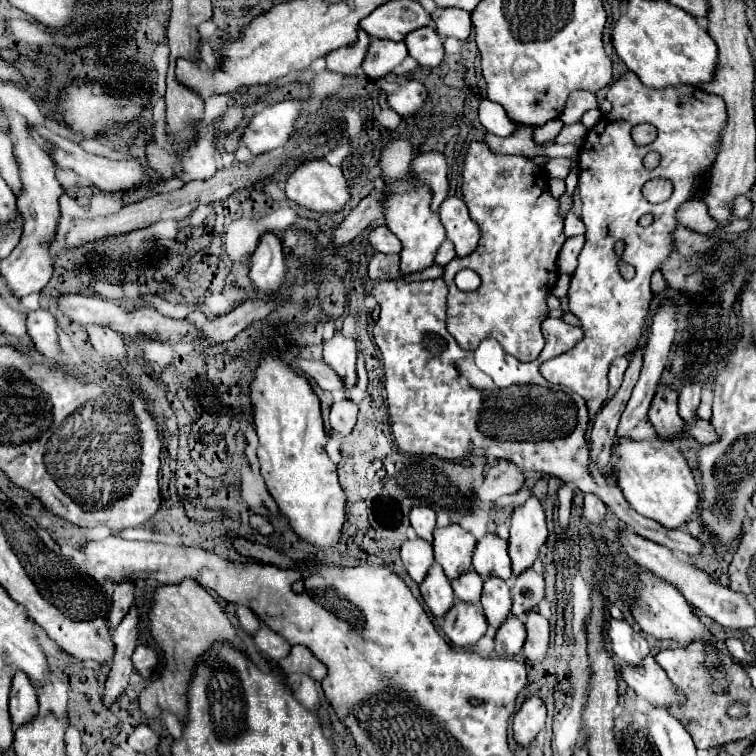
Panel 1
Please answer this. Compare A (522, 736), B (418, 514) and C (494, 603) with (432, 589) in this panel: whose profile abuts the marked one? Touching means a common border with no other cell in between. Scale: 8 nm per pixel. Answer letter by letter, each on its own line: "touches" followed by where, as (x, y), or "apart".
A: apart
B: apart
C: apart

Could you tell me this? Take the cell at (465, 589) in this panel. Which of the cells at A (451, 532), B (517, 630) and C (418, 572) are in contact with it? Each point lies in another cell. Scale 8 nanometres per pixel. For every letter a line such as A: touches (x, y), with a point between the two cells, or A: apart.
A: touches (461, 574)
B: apart
C: apart

